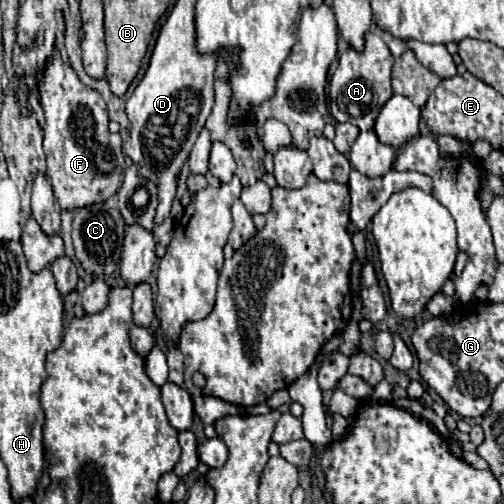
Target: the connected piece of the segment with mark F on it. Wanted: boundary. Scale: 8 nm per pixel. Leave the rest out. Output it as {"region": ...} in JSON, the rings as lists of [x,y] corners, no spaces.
{"region":[[[54,50],[40,78],[40,104],[46,116],[44,152],[48,158],[48,176],[60,208],[74,212],[106,202],[122,184],[122,140],[120,134],[108,132],[108,114],[102,96],[78,80],[76,72],[62,62],[58,50]]]}

